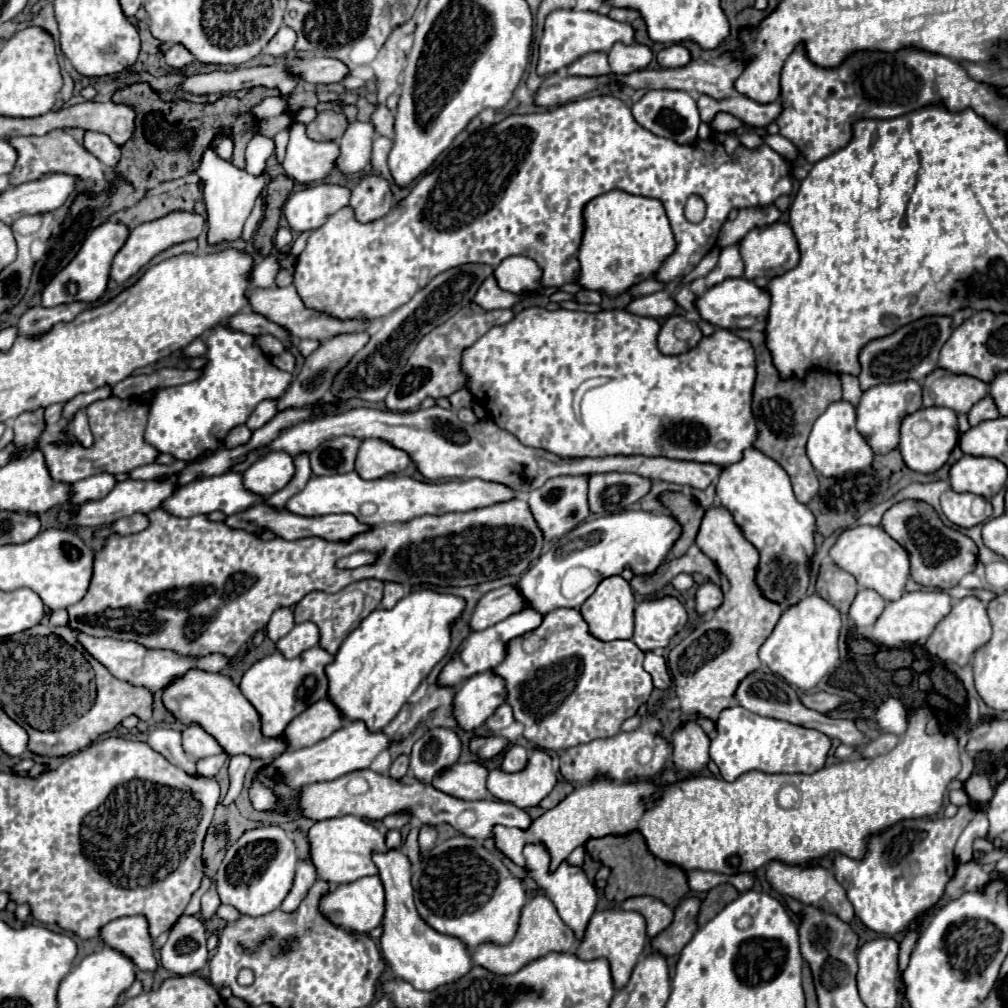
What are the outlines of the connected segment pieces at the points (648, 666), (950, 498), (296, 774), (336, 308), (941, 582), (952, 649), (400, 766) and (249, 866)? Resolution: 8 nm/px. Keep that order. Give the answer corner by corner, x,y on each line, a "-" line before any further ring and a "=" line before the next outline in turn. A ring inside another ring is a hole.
646,652
646,658
644,658
644,670
652,676
652,682
654,682
654,688
660,688
660,690
666,690
670,686
670,674
668,674
668,666
666,666
666,660
654,652
=
948,490
940,498
944,516
962,528
974,528
992,516
992,504
976,494
958,494
=
346,720
340,730
336,730
330,738
320,740
314,746
300,748
300,750
288,750
282,756
274,758
274,762
262,770
266,776
280,774
284,782
290,788
302,788
306,784
314,782
324,782
324,780
336,780
348,772
364,770
372,764
372,760
382,752
392,746
392,738
388,738
382,730
370,732
362,720
=
594,96
540,114
506,116
490,128
474,132
462,148
450,150
448,158
438,164
432,174
426,174
412,192
380,220
360,224
350,206
338,210
324,226
308,236
306,248
296,262
294,286
308,308
324,310
336,318
370,320
384,318
400,308
436,274
468,262
496,268
508,256
528,256
542,270
540,284
544,288
560,288
576,282
580,274
576,254
584,234
584,206
592,198
616,188
662,202
676,238
676,250
662,262
654,278
672,282
680,278
680,274
692,272
714,248
718,232
732,208
770,206
776,198
792,192
792,180
788,166
784,166
784,158
766,144
752,150
740,144
734,154
726,154
720,142
700,138
684,146
636,126
632,112
622,100
614,96
-
692,194
698,194
706,202
706,218
698,224
690,224
684,218
684,204
=
904,500
900,504
894,504
882,520
882,528
910,554
910,574
912,580
928,586
928,588
940,588
948,590
954,588
966,574
974,572
976,560
978,560
978,548
976,544
960,534
954,528
948,528
938,518
936,510
928,506
926,502
916,500
=
968,596
968,598
960,600
952,608
952,612
936,626
936,630
928,638
925,648
932,657
940,659
941,662
954,662
958,666
968,666
974,652
980,646
984,646
990,636
992,636
992,628
990,628
990,620
986,614
986,604
980,602
978,598
=
400,754
400,756
392,762
388,774
390,774
392,778
402,778
402,776
406,776
406,772
408,772
408,756
406,756
406,754
=
268,826
244,832
234,844
228,846
226,856
216,872
222,904
230,904
246,916
264,916
276,910
292,888
296,862
296,844
282,828

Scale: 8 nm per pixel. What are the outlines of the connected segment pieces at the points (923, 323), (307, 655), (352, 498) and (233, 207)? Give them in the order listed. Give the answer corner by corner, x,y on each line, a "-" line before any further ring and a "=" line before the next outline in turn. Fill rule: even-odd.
928,316
928,318
920,318
912,324
898,328
890,336
870,340
860,352
860,364
862,364
862,370
858,374
860,388
868,390
876,384
890,384
890,382
902,382
902,380
916,380
916,382
924,380
936,368
940,348
950,338
950,334
952,334
952,326
950,326
948,316
=
316,646
302,652
296,658
284,658
280,652
262,658
256,662
240,682
242,694
250,700
250,704
260,712
262,718
262,732
270,738
282,736
284,728
302,714
308,706
328,696
328,678
324,668
332,662
334,654
326,652
324,648
=
356,472
334,474
334,476
312,476
306,488
292,496
286,510
300,516
326,516
326,514
354,514
364,524
384,524
384,522
408,522
426,514
446,514
446,512
468,512
498,502
512,500
516,492
510,486
498,482
486,482
480,478
472,480
448,480
442,484
428,484
408,476
384,476
376,480
362,480
-
364,504
376,504
378,512
364,514
=
214,148
204,150
200,166
196,168
196,174
204,186
204,202
206,202
206,212
208,212
208,240
212,244
222,242
222,240
234,240
242,236
244,222
258,198
258,194
266,186
264,176
252,176
246,170
236,168
232,162
220,158

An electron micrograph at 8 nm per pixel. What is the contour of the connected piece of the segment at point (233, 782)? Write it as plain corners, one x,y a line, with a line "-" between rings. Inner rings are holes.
232,756
230,758
230,766
228,766
228,770
230,770
230,790
226,794
224,804
232,804
238,798
238,794
242,792
244,776
246,776
246,772
250,768
250,762
252,760
248,756

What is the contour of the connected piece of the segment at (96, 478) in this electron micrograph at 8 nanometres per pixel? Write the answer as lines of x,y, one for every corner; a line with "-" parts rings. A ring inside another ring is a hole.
108,472
102,474
94,474
88,476
80,482
74,484
74,494
72,494
72,504
84,504
88,500
96,500
96,498
104,498
104,494
108,494
116,484
116,478

